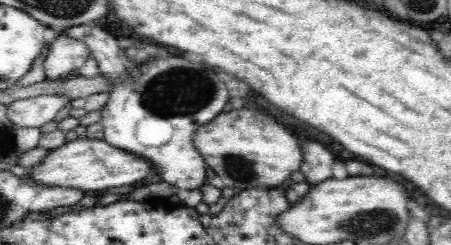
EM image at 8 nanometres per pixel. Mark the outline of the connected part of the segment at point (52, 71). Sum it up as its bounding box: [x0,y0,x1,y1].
[44,35,90,81]

